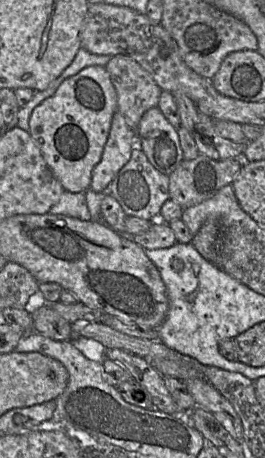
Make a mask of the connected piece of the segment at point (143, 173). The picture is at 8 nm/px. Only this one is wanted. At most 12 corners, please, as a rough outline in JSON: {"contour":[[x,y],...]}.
{"contour":[[134,146],[107,192],[127,216],[158,221],[169,176]]}

